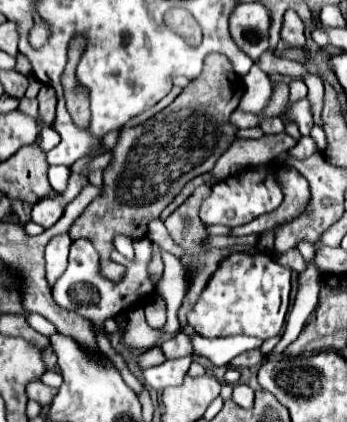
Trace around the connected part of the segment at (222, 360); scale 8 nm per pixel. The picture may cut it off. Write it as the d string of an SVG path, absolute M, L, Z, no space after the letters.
M201 335L193 337L195 355L207 357L213 365L219 367L227 367L233 357L251 349L259 349L261 345L263 339L247 337L247 335L229 335L229 337L215 337L215 339L207 339Z

